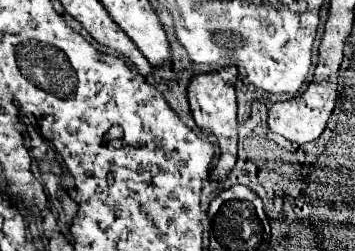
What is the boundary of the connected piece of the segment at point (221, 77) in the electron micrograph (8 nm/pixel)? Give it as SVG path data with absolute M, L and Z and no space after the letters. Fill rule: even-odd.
M222 67L212 73L202 73L194 75L192 81L188 83L188 103L192 117L198 127L208 127L216 137L220 145L220 159L214 167L214 177L224 181L226 175L232 171L236 163L236 143L238 143L238 127L236 127L236 93L234 93L234 83L236 83L236 67Z

